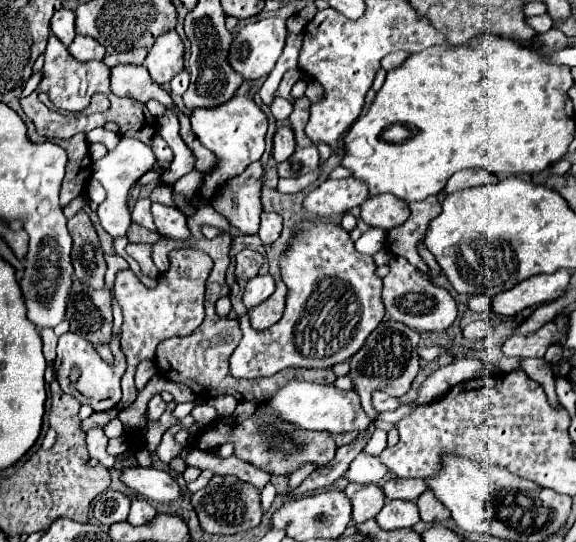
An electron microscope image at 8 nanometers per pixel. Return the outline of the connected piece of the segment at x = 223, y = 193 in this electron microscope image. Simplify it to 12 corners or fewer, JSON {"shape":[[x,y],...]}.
{"shape":[[254,161],[214,197],[244,235],[260,225],[262,165]]}

